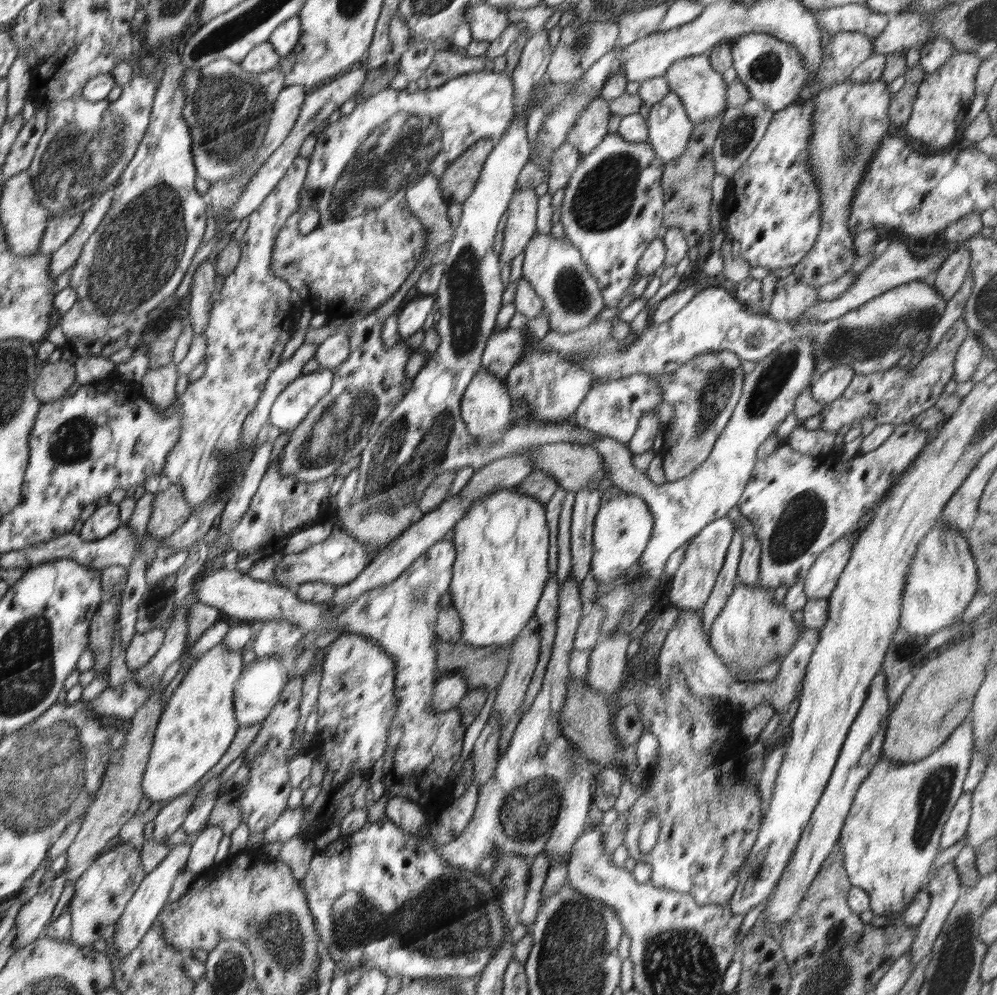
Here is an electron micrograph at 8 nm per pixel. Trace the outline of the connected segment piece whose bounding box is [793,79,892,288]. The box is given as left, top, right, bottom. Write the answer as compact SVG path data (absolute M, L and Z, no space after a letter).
M878 79L862 84L854 84L850 80L831 84L818 89L811 97L814 102L814 114L810 138L810 164L812 173L818 177L818 189L822 193L822 224L814 247L793 269L793 274L804 284L817 288L834 282L850 271L856 260L855 237L849 227L849 208L874 153L882 145L882 138L888 134L891 124L891 96L887 82Z

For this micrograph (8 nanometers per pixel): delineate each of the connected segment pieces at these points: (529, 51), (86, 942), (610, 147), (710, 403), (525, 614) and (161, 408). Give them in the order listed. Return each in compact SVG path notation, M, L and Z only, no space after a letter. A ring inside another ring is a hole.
M548 27L536 31L529 39L522 50L519 62L512 73L514 94L514 111L516 116L510 124L510 130L502 136L502 140L495 144L490 152L475 190L463 202L462 218L455 230L455 235L450 244L450 250L444 261L443 275L435 292L438 296L440 320L434 330L439 336L438 348L432 356L428 356L426 364L422 370L414 377L412 388L394 407L394 410L382 421L377 431L372 435L371 440L360 453L359 479L355 493L351 498L350 508L343 515L333 514L335 519L342 522L339 529L345 530L354 538L358 538L363 546L369 550L375 550L377 546L385 546L393 542L400 534L413 523L413 516L418 511L419 502L425 488L430 486L441 474L449 470L460 469L463 466L471 466L474 471L490 464L493 460L516 455L525 452L533 446L541 444L552 444L553 442L571 442L588 445L593 442L598 433L593 433L580 425L574 423L550 424L550 425L528 425L525 427L511 426L498 440L493 443L480 444L477 438L468 432L460 414L460 403L468 384L475 377L477 370L481 367L481 358L485 351L485 344L497 327L497 314L502 308L502 293L504 284L500 277L501 265L499 256L493 250L494 235L498 232L498 221L504 212L507 211L512 194L517 186L518 176L526 163L531 161L531 150L526 134L527 120L524 120L526 109L530 107L532 95L535 88L542 83L547 74L547 66L551 59L552 50L548 41Z
M124 843L106 852L106 860L97 860L75 882L73 897L67 906L71 914L71 942L88 947L102 938L102 930L124 914L126 905L147 875L141 862L141 849Z
M608 134L594 151L582 155L580 162L578 162L575 172L572 174L570 181L566 184L564 190L564 198L562 201L562 212L561 212L561 222L563 224L563 231L565 238L574 246L578 248L582 262L586 264L587 269L594 275L596 282L601 290L602 298L605 300L605 306L610 308L616 307L618 303L630 293L630 288L634 284L633 275L637 274L638 261L640 257L646 251L646 248L655 240L658 230L663 225L663 206L665 199L663 196L663 189L661 186L661 177L664 171L664 163L660 161L660 158L656 156L652 146L648 141L645 142L628 142L622 137L616 134Z
M722 349L705 351L681 364L673 373L652 375L652 378L657 382L656 386L662 392L662 400L653 410L659 418L659 429L662 430L664 448L661 455L667 482L671 483L686 478L707 459L741 398L744 377L745 374L742 371L742 363L738 355Z
M514 487L501 488L474 500L453 530L456 556L448 592L451 594L451 604L462 620L462 644L470 648L494 645L508 650L522 628L526 628L526 624L535 617L536 607L551 574L548 567L549 534L545 503L519 493Z
M172 361L160 368L148 368L141 380L144 396L149 399L157 412L165 412L176 396L177 365Z

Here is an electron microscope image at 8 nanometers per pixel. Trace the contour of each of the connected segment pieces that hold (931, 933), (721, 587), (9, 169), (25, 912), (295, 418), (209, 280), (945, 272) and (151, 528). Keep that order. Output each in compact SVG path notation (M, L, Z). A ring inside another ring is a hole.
M946 862L939 867L926 881L925 889L930 893L931 903L922 922L917 925L917 935L911 946L913 968L931 952L933 942L962 891L955 862Z
M735 529L733 539L727 550L727 555L718 573L716 583L712 588L712 593L706 601L706 605L702 608L702 623L704 623L704 635L710 636L710 629L716 621L716 617L722 613L722 608L726 605L726 601L730 599L730 593L733 592L734 587L738 584L737 568L742 554L742 542L744 542L745 535L740 529Z
M38 110L31 120L24 124L16 140L14 140L14 144L12 144L10 154L3 162L2 172L5 182L30 167L42 136L45 135L48 121L49 117L46 110Z
M66 866L61 874L57 874L52 886L42 894L34 895L24 903L15 917L17 933L13 940L13 948L17 951L20 947L34 942L44 933L47 923L54 912L54 907L66 882Z
M319 369L318 372L310 374L301 373L300 376L290 381L290 385L286 386L276 397L269 412L268 425L277 426L282 432L294 430L308 414L308 411L332 388L332 381L332 369Z
M210 259L200 262L196 268L191 282L190 308L188 318L193 328L194 335L202 335L210 318L213 308L212 293L219 287L217 270Z
M962 247L946 259L937 270L933 287L941 294L941 297L948 302L965 281L969 274L970 251Z
M172 484L167 490L157 491L146 531L151 536L169 537L188 520L190 514L192 514L192 510L184 498L182 487Z

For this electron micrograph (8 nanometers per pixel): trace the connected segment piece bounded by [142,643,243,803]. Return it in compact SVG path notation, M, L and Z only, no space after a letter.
M218 643L197 658L165 704L142 782L146 798L152 803L175 799L196 784L218 764L240 729L235 718L233 688L243 672L243 650L230 652L224 645Z

